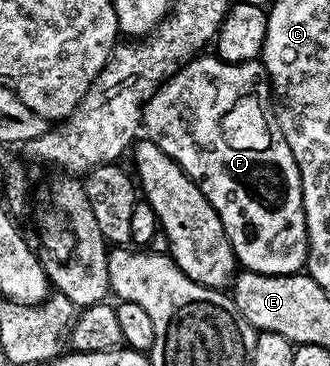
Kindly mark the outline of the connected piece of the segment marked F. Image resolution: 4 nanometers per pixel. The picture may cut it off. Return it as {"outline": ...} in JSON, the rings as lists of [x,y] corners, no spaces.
{"outline":[[[215,53],[196,55],[148,102],[142,127],[147,138],[170,156],[214,205],[241,268],[263,275],[294,275],[307,264],[308,230],[300,170],[290,145],[286,145],[278,99],[263,62],[227,63]]]}

